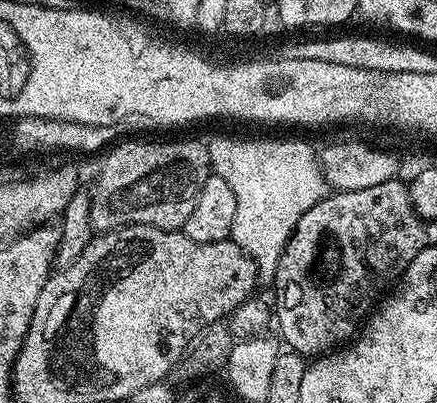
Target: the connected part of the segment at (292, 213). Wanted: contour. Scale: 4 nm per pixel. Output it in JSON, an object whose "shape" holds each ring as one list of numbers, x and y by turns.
{"shape":[[215,136,212,140,208,139,206,145,212,173,225,178,237,198,237,218,233,218,231,239,241,246,241,250,245,250,249,258,253,258,260,281,274,281,283,247,297,222,301,222,301,214,321,202,329,192,316,149,311,149,303,140,238,140,235,136]]}

